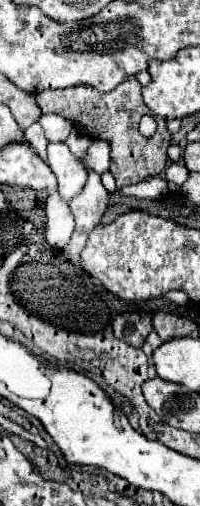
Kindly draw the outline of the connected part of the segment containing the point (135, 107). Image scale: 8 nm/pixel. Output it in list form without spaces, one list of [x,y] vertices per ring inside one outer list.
[[[132,76],[126,78],[118,88],[110,92],[100,92],[90,86],[72,86],[64,90],[42,90],[36,94],[36,102],[44,114],[60,114],[68,118],[78,128],[86,128],[92,138],[106,140],[112,148],[110,152],[110,172],[116,178],[118,188],[138,184],[152,176],[160,176],[166,170],[166,150],[170,146],[170,132],[166,130],[166,120],[156,118],[158,130],[154,138],[144,138],[138,132],[138,122],[144,114],[150,114],[142,102],[142,86]]]

